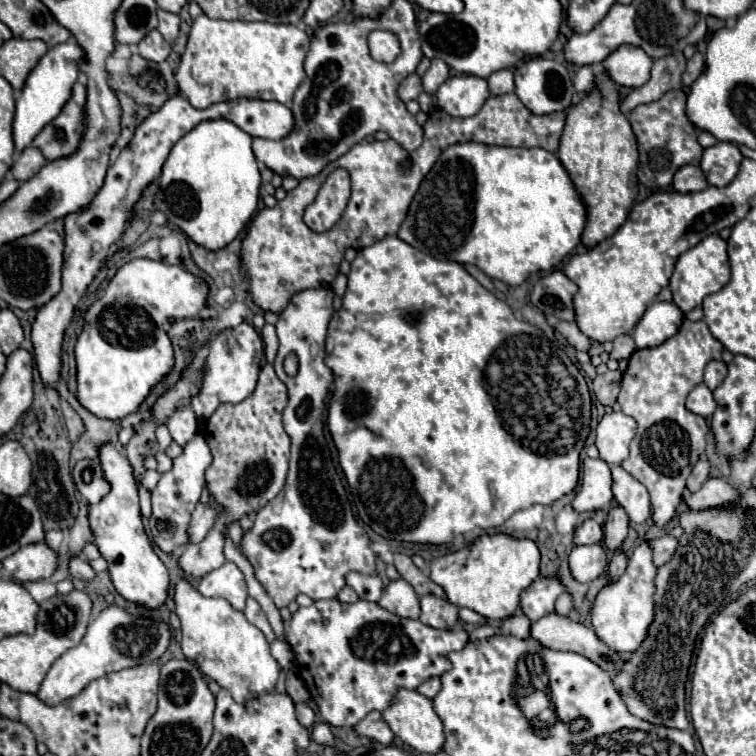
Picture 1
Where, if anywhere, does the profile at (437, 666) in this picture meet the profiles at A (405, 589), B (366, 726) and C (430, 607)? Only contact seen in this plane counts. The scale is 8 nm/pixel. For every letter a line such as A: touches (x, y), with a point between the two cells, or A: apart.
A: touches (395, 613)
B: touches (366, 715)
C: touches (435, 627)

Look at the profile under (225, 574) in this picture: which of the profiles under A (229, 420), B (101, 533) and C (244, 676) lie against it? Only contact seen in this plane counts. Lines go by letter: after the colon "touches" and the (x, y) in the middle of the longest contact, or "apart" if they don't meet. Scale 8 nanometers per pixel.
A: touches (211, 570)
B: apart
C: touches (217, 597)

